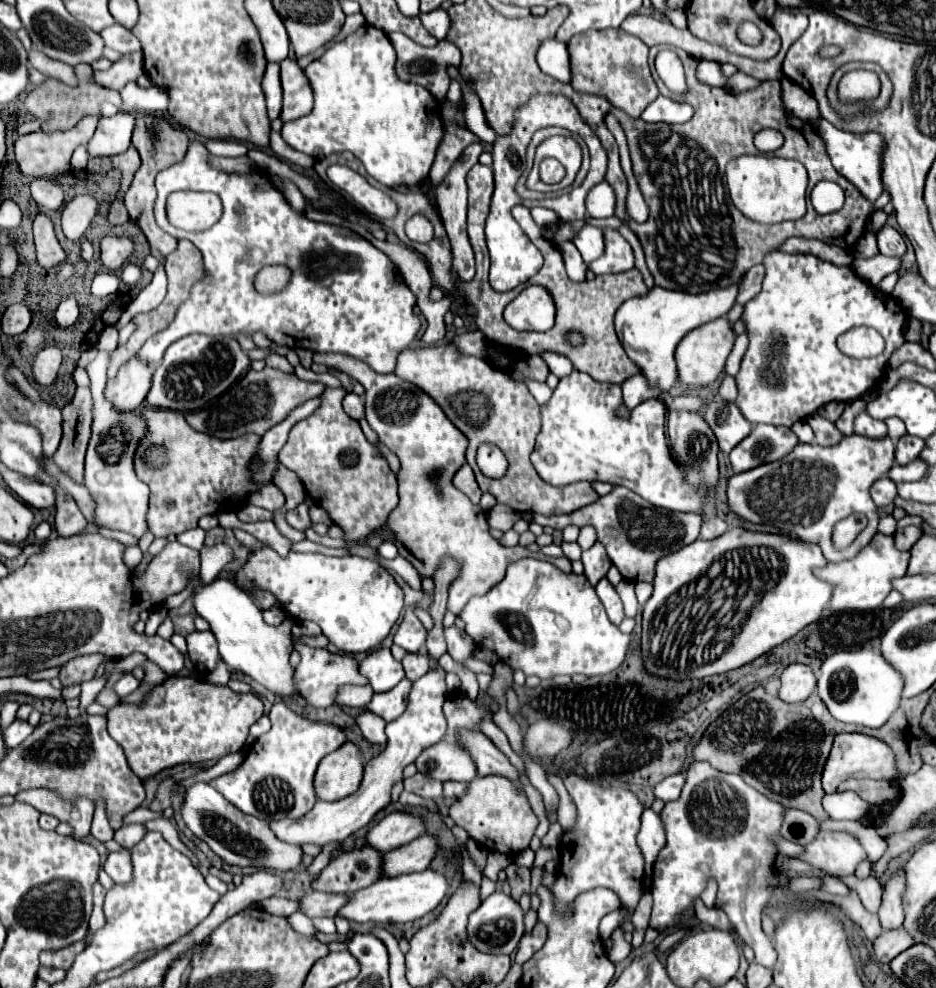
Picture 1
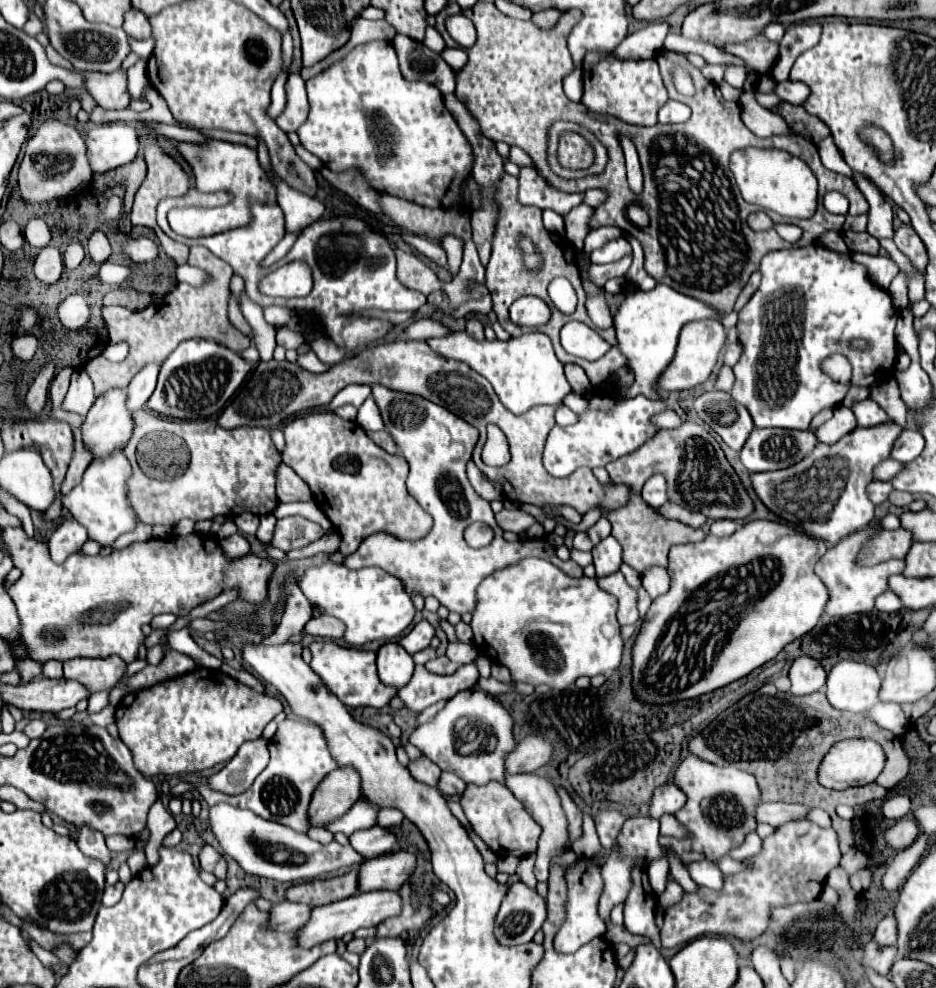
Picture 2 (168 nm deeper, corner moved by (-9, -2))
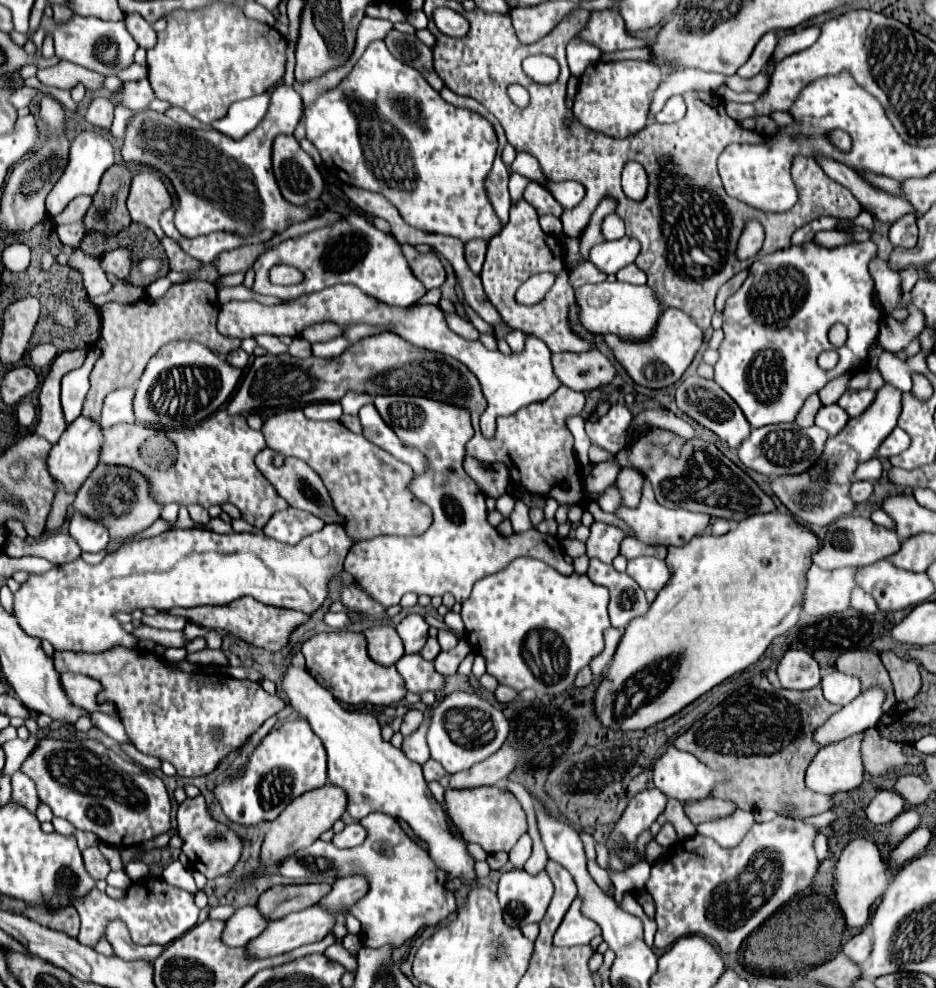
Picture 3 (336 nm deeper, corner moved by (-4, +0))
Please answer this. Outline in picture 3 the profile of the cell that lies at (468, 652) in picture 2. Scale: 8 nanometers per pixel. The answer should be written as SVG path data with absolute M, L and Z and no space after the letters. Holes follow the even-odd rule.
M439 630L437 640L442 651L451 650L457 644L457 638L453 633L445 630Z

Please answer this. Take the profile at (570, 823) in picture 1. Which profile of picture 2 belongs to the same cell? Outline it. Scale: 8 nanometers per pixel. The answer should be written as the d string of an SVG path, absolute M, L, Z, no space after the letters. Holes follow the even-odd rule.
M584 814L584 822L582 822L582 836L578 840L574 840L572 850L576 852L578 858L590 858L594 854L600 852L600 840L592 822L590 814Z

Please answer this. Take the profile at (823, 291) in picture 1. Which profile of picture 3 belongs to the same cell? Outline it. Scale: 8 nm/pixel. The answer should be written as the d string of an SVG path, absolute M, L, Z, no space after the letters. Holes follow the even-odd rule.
M873 240L843 244L837 248L821 248L813 242L807 242L803 246L791 246L767 256L759 256L751 264L747 280L733 296L727 298L723 308L725 338L719 346L719 360L713 366L713 380L739 404L753 428L793 422L809 394L819 392L835 376L855 372L867 364L869 346L877 342L879 324L883 320L873 302L873 280L867 270L875 256L877 246ZM837 322L843 322L849 328L849 338L841 348L835 348L827 340L829 328ZM815 350L835 350L839 354L839 364L833 370L821 370L815 362Z

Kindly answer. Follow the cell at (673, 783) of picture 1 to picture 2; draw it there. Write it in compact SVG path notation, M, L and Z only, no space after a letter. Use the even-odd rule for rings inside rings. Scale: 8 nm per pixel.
M674 782L662 784L654 790L654 796L650 800L650 816L660 818L662 814L674 814L684 806L684 802L686 794Z

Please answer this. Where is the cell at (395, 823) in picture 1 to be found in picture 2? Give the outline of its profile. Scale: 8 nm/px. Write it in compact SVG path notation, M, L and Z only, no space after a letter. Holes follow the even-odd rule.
M372 826L368 830L360 830L358 834L352 834L350 844L366 860L372 860L372 858L378 858L378 856L382 856L386 852L396 850L398 848L398 838L388 828Z

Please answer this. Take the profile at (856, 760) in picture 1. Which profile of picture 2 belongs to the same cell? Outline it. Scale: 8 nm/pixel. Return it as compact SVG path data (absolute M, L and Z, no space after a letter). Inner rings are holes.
M846 738L846 740L836 742L830 748L824 762L820 764L818 778L820 778L820 784L826 788L846 790L852 786L862 786L862 784L874 782L882 768L884 768L884 750L878 742L864 740L864 738Z

